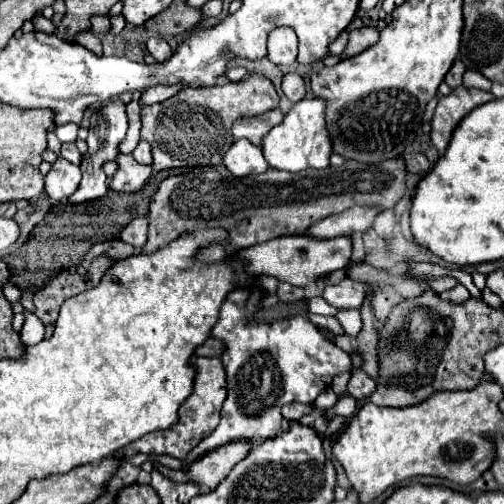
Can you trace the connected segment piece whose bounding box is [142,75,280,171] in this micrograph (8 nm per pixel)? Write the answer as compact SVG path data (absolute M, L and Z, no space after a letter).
M248 75L238 83L208 89L182 87L170 99L142 107L142 139L152 145L154 171L222 165L222 157L232 145L232 123L240 117L262 115L276 109L278 101L280 97L270 79L262 75Z

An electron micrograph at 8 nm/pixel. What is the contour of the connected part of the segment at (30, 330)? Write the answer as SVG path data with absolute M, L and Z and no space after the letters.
M24 309L24 325L20 329L20 335L22 335L22 343L26 345L36 345L38 341L44 339L44 325L28 309Z

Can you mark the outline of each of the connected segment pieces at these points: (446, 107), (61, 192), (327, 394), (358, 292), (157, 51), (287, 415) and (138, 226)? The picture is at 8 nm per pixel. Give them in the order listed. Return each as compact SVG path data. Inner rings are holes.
M464 85L452 89L450 95L440 97L434 117L432 117L432 143L434 147L444 153L450 137L456 129L456 125L478 105L484 105L488 101L492 101L494 95L490 91L482 91L482 89L466 89Z
M58 157L46 175L46 193L56 203L66 201L78 189L80 179L82 179L80 167Z
M327 388L323 391L319 397L316 398L314 406L318 409L328 411L331 409L337 402L337 395L332 391L331 388Z
M342 279L338 285L324 287L324 299L336 309L360 309L368 293L368 283L358 283L350 279Z
M150 37L146 41L146 51L156 59L156 61L166 61L172 55L172 47L164 37Z
M290 403L282 407L282 415L288 421L298 421L302 415L308 415L312 411L312 405L304 405L304 403Z
M136 217L132 219L124 229L122 229L122 241L130 243L136 247L136 251L142 249L142 245L148 239L148 219L146 217Z

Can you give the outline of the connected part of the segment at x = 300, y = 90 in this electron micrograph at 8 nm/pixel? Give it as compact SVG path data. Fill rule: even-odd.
M286 73L284 79L282 79L282 91L284 95L290 99L290 101L300 101L304 99L304 81L298 73Z

